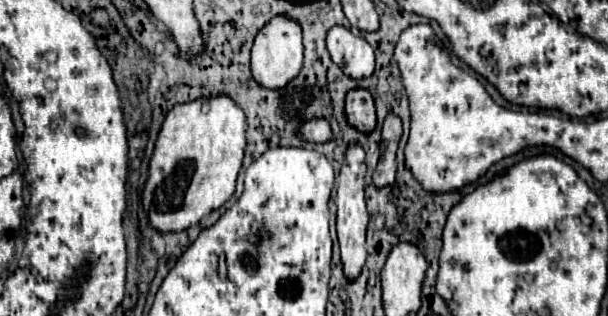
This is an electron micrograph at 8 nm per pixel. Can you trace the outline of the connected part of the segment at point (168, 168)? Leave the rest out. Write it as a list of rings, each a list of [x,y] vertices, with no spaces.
[[[226,95],[212,97],[208,101],[196,99],[186,105],[176,105],[172,111],[168,111],[156,139],[156,147],[148,167],[148,179],[142,191],[142,207],[150,227],[162,233],[184,231],[190,225],[196,225],[204,215],[224,205],[234,195],[236,177],[242,167],[244,147],[246,147],[246,115]]]

